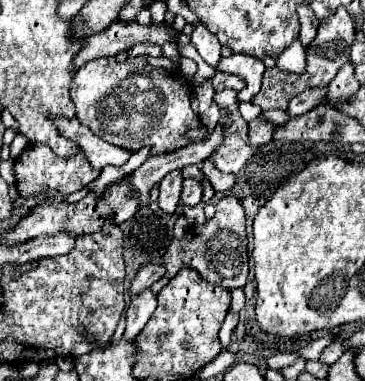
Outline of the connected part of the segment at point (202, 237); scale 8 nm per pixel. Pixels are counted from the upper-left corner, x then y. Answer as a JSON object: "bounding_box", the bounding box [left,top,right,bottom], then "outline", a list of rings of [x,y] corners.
{"bounding_box":[164,195,248,289],"outline":[[[232,195],[220,199],[220,209],[206,225],[192,225],[182,239],[172,239],[164,257],[164,269],[168,279],[172,279],[180,269],[196,269],[208,283],[220,285],[224,289],[236,289],[246,285],[248,277],[248,247],[246,247],[246,227],[244,227],[244,207]]]}

